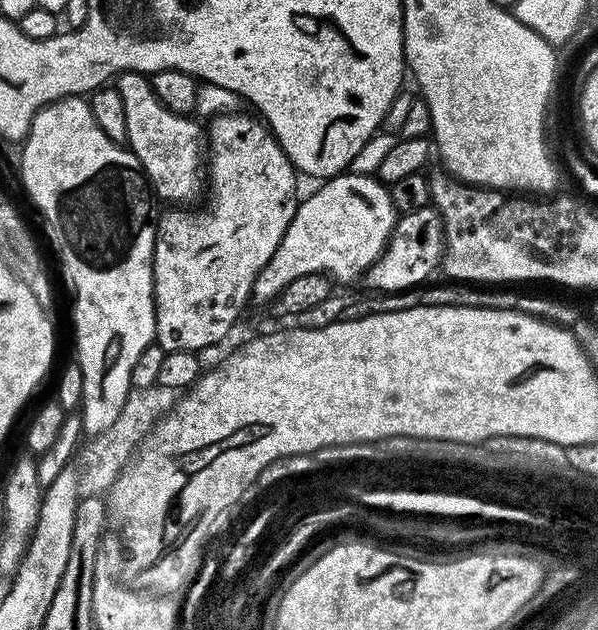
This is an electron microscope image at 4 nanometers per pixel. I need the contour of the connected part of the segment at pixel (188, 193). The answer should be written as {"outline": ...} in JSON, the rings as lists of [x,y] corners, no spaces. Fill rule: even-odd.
{"outline":[[[128,70],[125,74],[119,74],[116,78],[116,89],[120,92],[120,100],[124,100],[124,120],[126,121],[126,142],[128,143],[128,148],[132,153],[138,158],[138,162],[142,165],[142,172],[146,175],[146,181],[152,187],[153,193],[157,195],[159,199],[162,198],[166,202],[190,202],[198,193],[203,193],[204,190],[204,130],[197,126],[193,122],[193,117],[177,114],[168,109],[167,106],[162,103],[156,94],[152,92],[150,87],[150,80],[147,75],[137,74],[134,70]]]}

